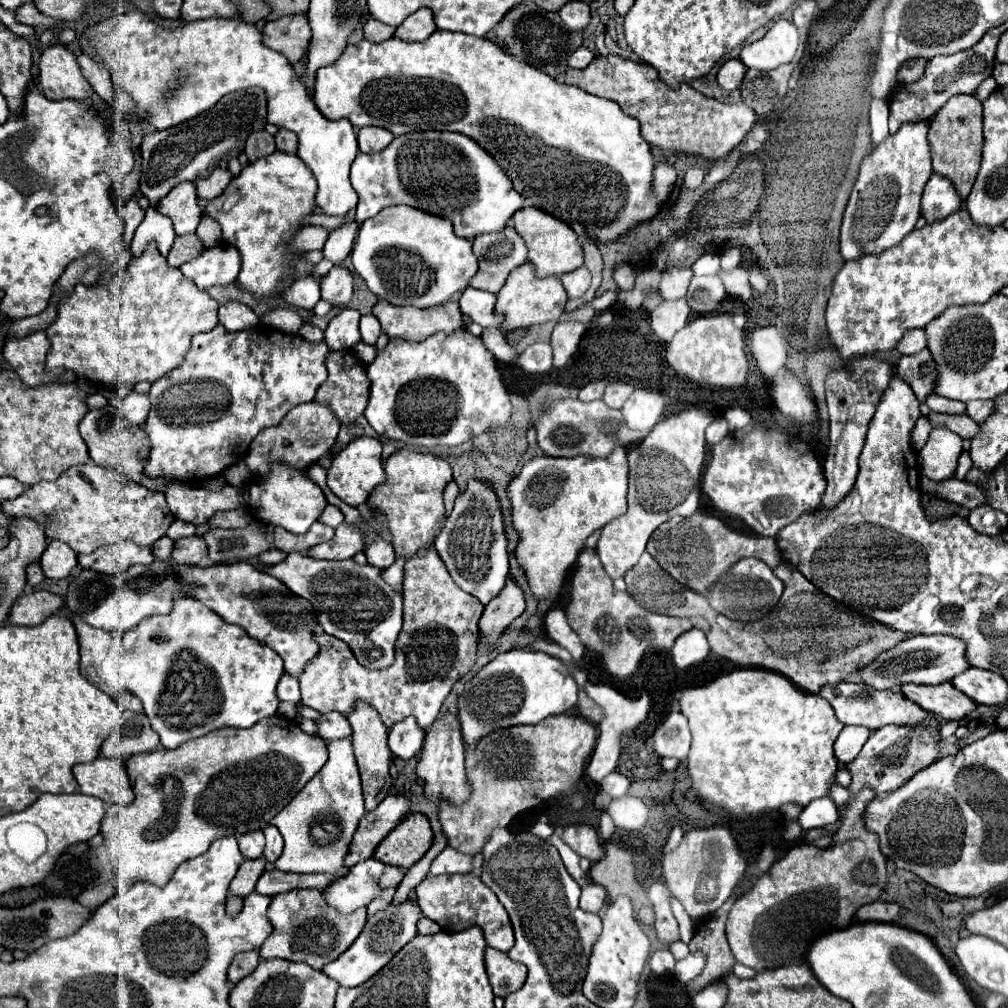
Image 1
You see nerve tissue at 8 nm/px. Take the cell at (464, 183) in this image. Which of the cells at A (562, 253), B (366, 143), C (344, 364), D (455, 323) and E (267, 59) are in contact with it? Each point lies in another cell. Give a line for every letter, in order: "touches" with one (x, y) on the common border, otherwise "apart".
A: touches (513, 214)
B: touches (380, 150)
C: apart
D: apart
E: touches (351, 183)

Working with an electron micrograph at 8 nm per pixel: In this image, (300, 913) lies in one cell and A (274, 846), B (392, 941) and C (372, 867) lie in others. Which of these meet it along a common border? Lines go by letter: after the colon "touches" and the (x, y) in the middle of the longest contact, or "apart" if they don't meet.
A: apart
B: touches (350, 946)
C: touches (336, 908)

